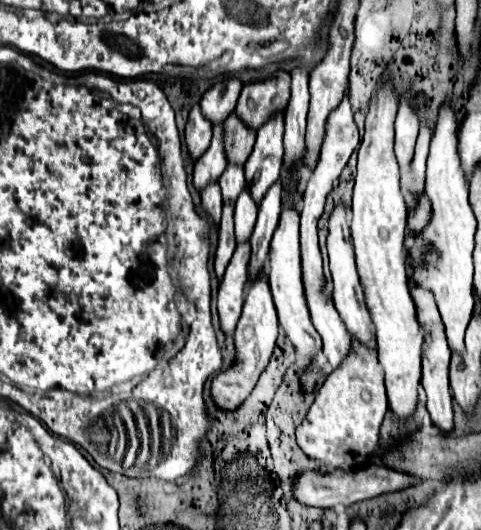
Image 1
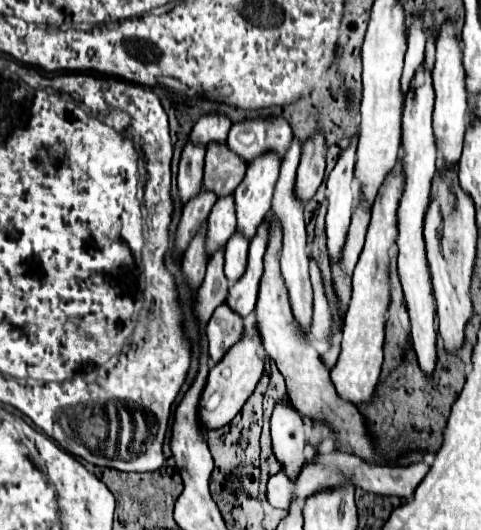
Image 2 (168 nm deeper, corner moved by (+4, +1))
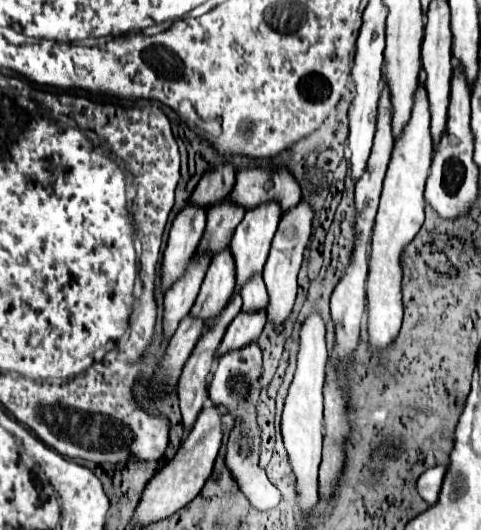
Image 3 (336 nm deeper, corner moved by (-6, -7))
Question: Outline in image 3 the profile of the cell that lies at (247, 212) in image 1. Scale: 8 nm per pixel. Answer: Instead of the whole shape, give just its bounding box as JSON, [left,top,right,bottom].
[240,274,268,310]

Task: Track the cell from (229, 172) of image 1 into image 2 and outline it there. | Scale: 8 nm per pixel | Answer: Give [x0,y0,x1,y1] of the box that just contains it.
[206,198,236,258]

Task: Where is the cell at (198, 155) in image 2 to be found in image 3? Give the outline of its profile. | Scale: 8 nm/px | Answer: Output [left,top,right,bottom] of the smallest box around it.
[162,200,206,290]

